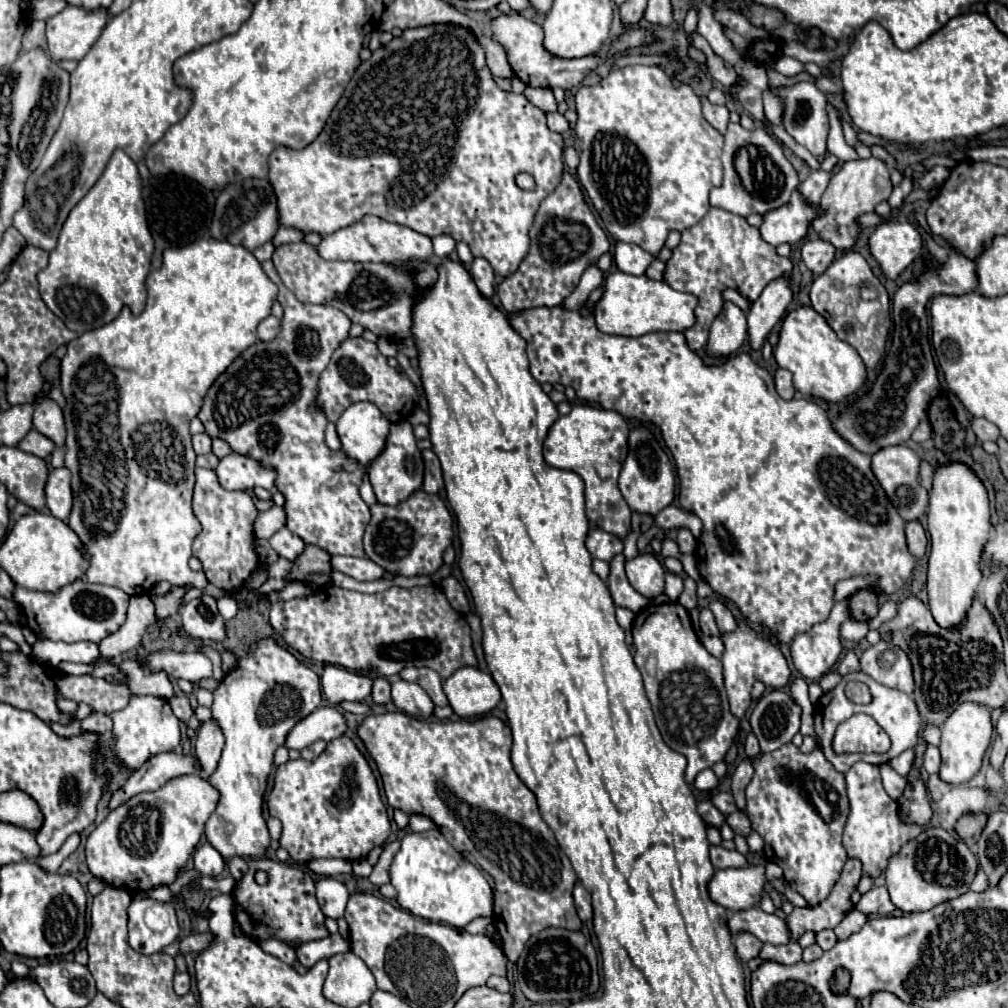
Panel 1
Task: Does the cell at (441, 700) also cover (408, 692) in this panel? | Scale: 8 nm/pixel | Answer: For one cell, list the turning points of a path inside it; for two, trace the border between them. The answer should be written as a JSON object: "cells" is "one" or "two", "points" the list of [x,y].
{"cells":"two","points":[[398,676],[405,681],[420,685],[420,688],[423,688],[424,692],[427,692],[428,696],[431,697],[436,707]]}

